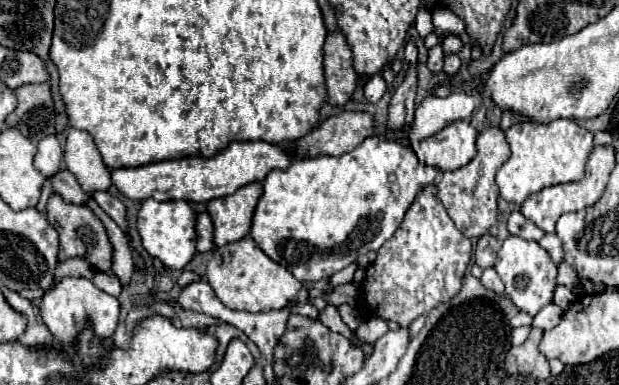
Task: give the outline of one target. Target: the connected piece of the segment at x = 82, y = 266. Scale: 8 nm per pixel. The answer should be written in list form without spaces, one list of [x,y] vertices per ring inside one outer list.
[[[69,258],[65,262],[59,262],[57,272],[55,272],[55,282],[59,282],[65,276],[83,276],[83,278],[91,280],[93,274],[95,274],[95,270],[93,270],[93,266],[87,260],[83,260],[83,258]]]

